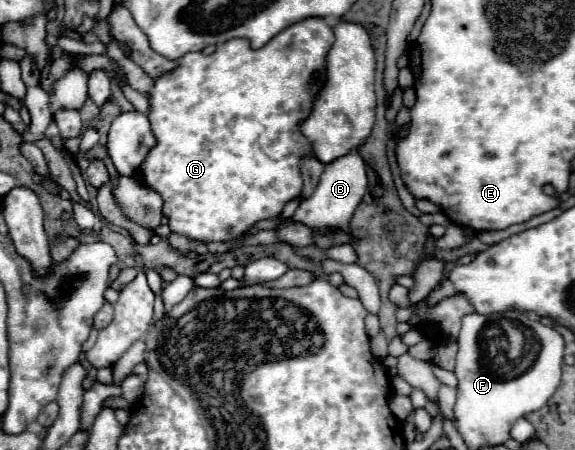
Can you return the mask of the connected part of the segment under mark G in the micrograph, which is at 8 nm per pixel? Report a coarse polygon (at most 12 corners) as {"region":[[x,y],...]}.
{"region":[[324,18],[158,76],[140,166],[172,232],[300,196]]}

